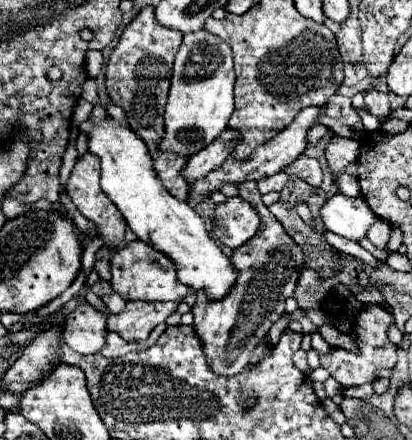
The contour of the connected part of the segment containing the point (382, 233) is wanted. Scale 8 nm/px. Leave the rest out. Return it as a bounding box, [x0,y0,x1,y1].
[366,219,390,249]

